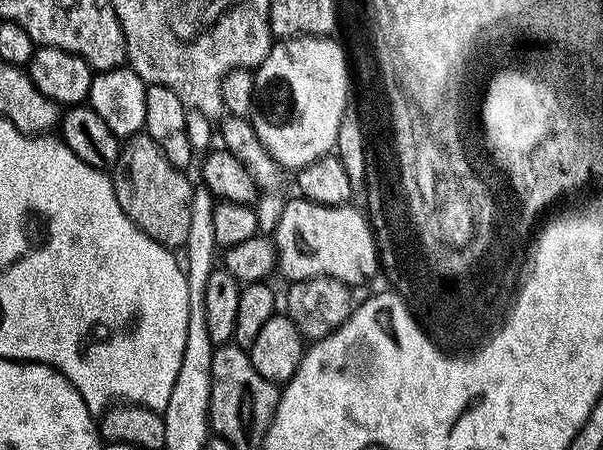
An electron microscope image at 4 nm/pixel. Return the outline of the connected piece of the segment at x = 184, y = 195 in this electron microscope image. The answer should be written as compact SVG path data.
M145 134L131 136L119 147L118 160L112 169L114 193L116 202L120 202L120 210L124 210L124 214L128 214L130 221L144 234L148 234L148 238L171 250L181 249L185 245L188 225L192 222L192 202L196 199L196 192L190 189L190 180L186 175L183 169L172 166L160 146L156 146L156 142L152 142L152 138Z

